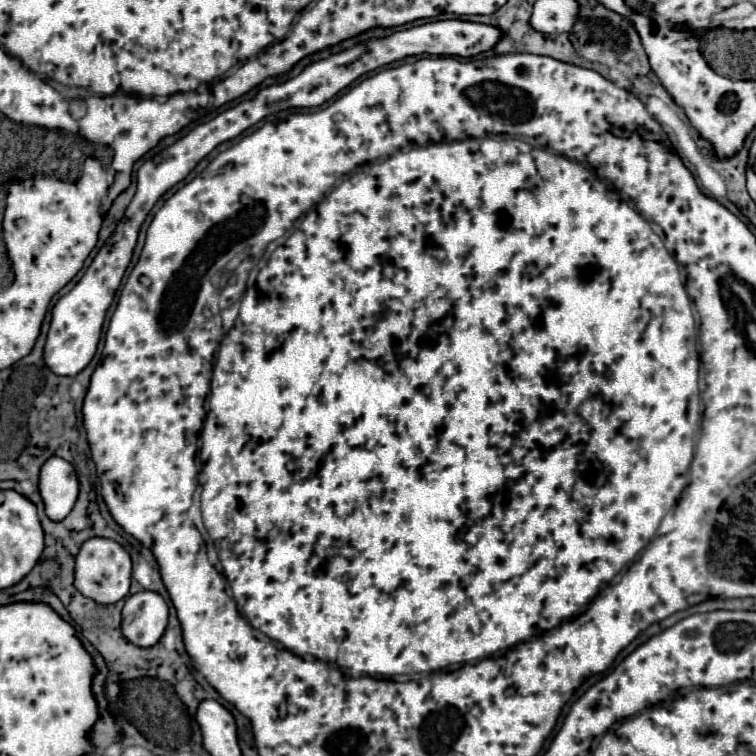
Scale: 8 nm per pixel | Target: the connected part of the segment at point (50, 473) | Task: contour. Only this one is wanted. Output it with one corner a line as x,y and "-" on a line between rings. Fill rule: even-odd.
61,457
47,459
39,475
39,493
45,503
47,517
51,521
63,521
71,513
79,493
79,481
73,465

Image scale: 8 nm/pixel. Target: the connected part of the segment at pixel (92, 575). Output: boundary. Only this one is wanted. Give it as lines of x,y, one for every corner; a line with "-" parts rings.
95,537
83,543
81,553
77,555
75,563
75,589
85,595
87,599
93,599
95,603
109,605
121,601
129,593
131,585
131,557
129,553
113,539

